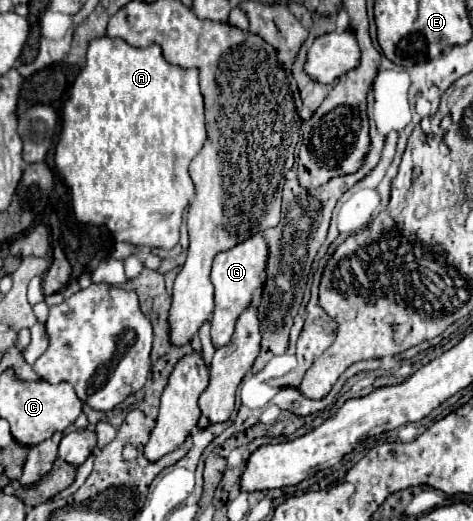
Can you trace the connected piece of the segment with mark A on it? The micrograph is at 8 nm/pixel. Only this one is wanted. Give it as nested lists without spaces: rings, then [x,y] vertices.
[[[99,37],[89,43],[87,65],[75,79],[63,107],[63,127],[55,147],[55,167],[67,181],[77,221],[105,225],[115,241],[173,249],[185,207],[193,195],[189,163],[205,145],[199,71],[165,61],[159,45],[133,47],[123,39]]]

